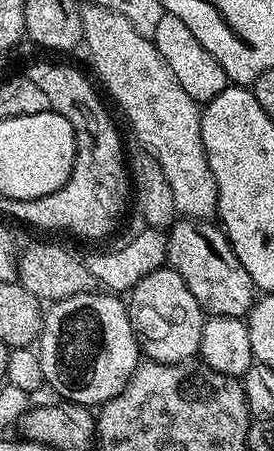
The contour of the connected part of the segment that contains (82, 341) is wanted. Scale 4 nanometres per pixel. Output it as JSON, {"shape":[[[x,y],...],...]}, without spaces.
{"shape":[[[91,289],[67,299],[51,302],[42,317],[42,332],[38,335],[36,350],[40,357],[40,369],[44,369],[45,386],[55,391],[59,400],[79,403],[81,407],[97,409],[112,401],[130,384],[132,373],[140,362],[138,339],[130,324],[130,313],[125,302],[117,294],[102,289]]]}

